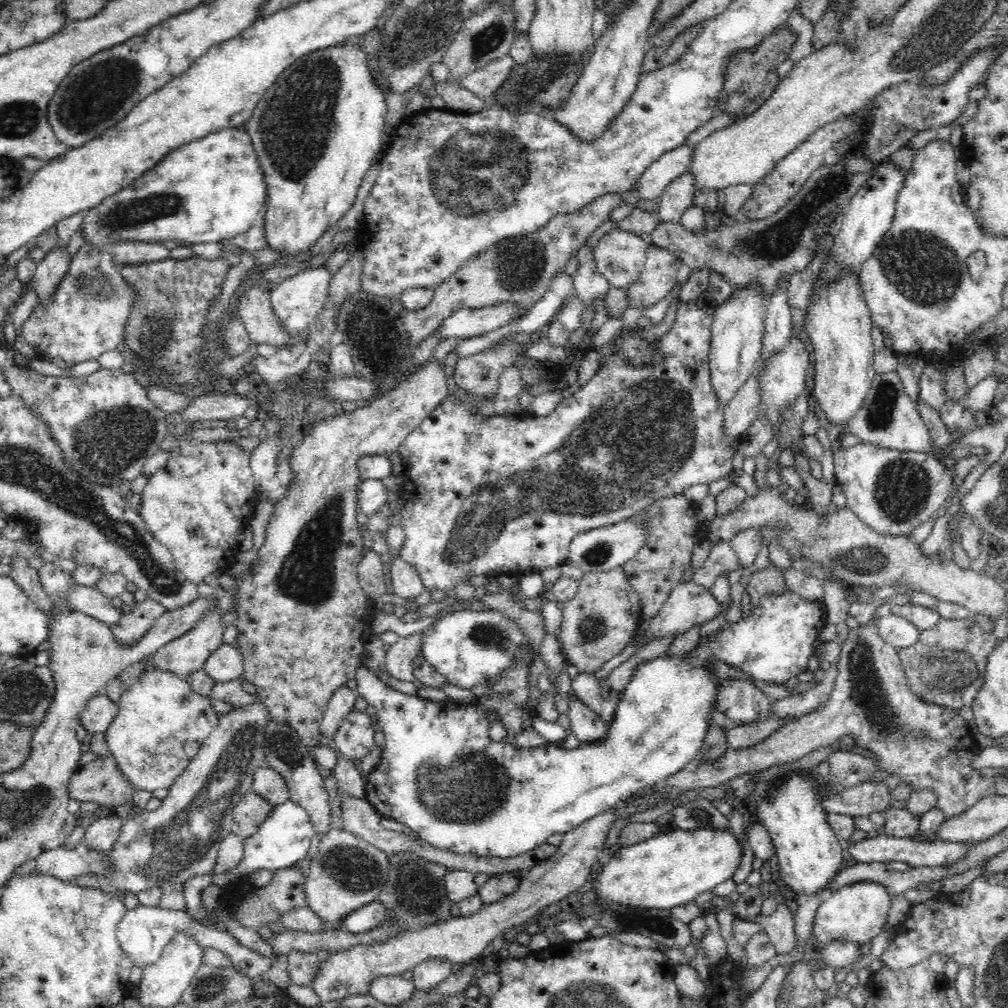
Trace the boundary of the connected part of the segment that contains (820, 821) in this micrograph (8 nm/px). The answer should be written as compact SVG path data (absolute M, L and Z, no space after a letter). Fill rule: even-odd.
M815 770L811 772L792 773L789 777L780 777L768 782L769 796L762 800L757 806L756 819L766 827L766 830L772 837L776 850L776 865L780 873L782 882L788 889L797 894L818 894L822 892L826 886L830 886L830 882L836 878L836 874L840 872L840 864L843 860L843 849L835 832L830 828L826 815L820 801L820 787L824 789L822 784L818 784Z

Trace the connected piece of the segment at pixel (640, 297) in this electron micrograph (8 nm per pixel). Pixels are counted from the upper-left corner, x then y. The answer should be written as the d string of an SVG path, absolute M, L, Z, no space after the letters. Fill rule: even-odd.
M650 245L644 268L627 290L629 305L644 308L658 304L677 283L676 274L682 261L670 252Z

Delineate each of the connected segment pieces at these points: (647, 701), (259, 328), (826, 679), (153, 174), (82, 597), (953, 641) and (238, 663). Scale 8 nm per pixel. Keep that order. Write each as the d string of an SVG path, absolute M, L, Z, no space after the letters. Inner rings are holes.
M782 592L766 594L758 604L760 606L750 612L748 618L740 618L735 625L727 624L714 640L702 638L692 654L662 654L638 665L620 693L617 704L613 704L616 712L614 722L608 726L603 741L581 741L576 749L571 750L556 745L534 748L518 748L515 745L516 735L522 732L522 728L532 728L534 716L538 716L536 708L523 705L530 700L528 666L532 666L536 656L536 651L528 642L521 647L517 662L508 668L508 672L488 684L491 693L466 704L449 699L425 699L418 694L406 695L382 682L378 675L363 665L355 676L356 694L376 709L377 725L382 729L381 739L384 740L379 763L365 782L365 799L381 817L409 826L422 840L442 850L500 858L528 853L546 843L552 834L574 830L588 818L610 811L622 800L668 780L698 756L712 726L710 714L715 708L718 686L722 681L716 673L712 673L711 663L726 663L754 680L764 680L771 685L781 685L794 676L808 677L808 660L827 624L827 610L823 602L807 600L794 592ZM491 712L496 712L508 732L500 742L492 741L489 734L487 713Z
M258 285L244 289L239 298L238 313L252 345L272 344L281 349L288 342L290 336L274 313L269 291Z
M837 664L825 670L825 675L815 686L802 686L795 694L782 700L774 700L771 719L796 718L811 714L822 704L833 691L837 676Z
M226 128L212 134L208 134L204 138L187 143L175 149L171 154L168 154L153 170L138 178L132 185L127 186L124 190L118 191L118 194L105 198L98 206L90 208L86 211L86 217L80 226L80 231L84 233L85 242L94 244L95 246L102 246L112 248L116 242L150 242L151 244L161 243L163 240L186 241L192 244L208 244L212 242L223 242L226 239L234 238L252 228L253 221L262 215L264 206L267 203L266 184L264 181L263 171L257 156L257 151L253 146L249 133L244 130L234 128Z
M72 586L72 590L68 594L68 601L74 611L96 618L111 628L114 628L124 616L124 612L118 611L116 607L112 606L112 600L102 595L95 587Z
M973 616L963 620L940 619L935 626L921 630L920 639L914 646L900 649L898 652L902 668L906 671L906 681L910 690L924 702L959 711L965 707L972 708L975 696L985 681L987 659L994 650L994 639L987 634Z
M222 644L206 660L203 669L215 681L228 682L242 677L244 658L235 644Z

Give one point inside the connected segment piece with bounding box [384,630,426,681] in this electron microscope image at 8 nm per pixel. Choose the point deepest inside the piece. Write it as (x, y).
(399, 661)

